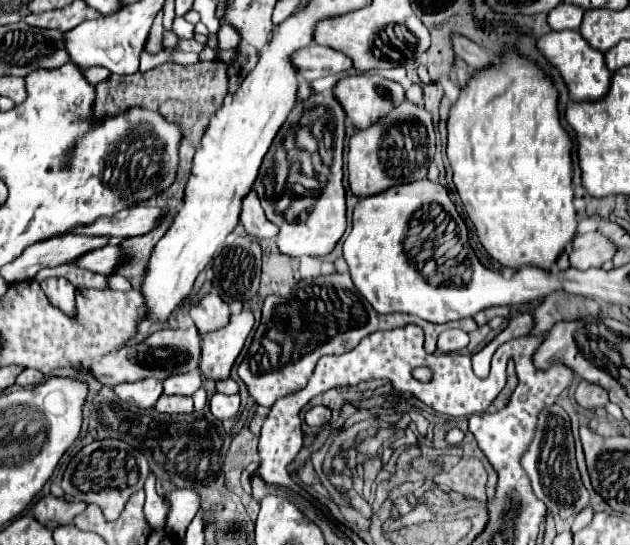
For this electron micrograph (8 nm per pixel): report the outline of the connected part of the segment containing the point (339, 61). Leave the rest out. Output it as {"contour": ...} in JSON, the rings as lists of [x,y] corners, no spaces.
{"contour":[[[315,42],[297,50],[291,56],[291,62],[299,70],[299,74],[309,82],[329,74],[339,74],[353,66],[351,58],[345,56],[343,52],[327,48],[327,46],[319,46]]]}

